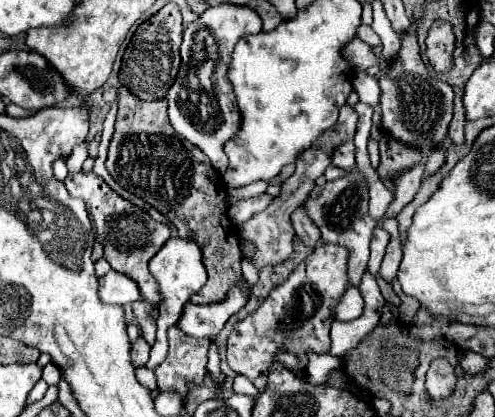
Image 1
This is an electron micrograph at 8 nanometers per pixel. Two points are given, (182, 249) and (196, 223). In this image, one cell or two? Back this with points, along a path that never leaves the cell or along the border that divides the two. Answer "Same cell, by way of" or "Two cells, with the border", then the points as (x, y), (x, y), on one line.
Two cells, with the border (173, 234), (179, 238), (194, 240), (203, 251), (203, 262), (208, 272), (208, 280), (199, 292), (191, 296), (190, 301)

